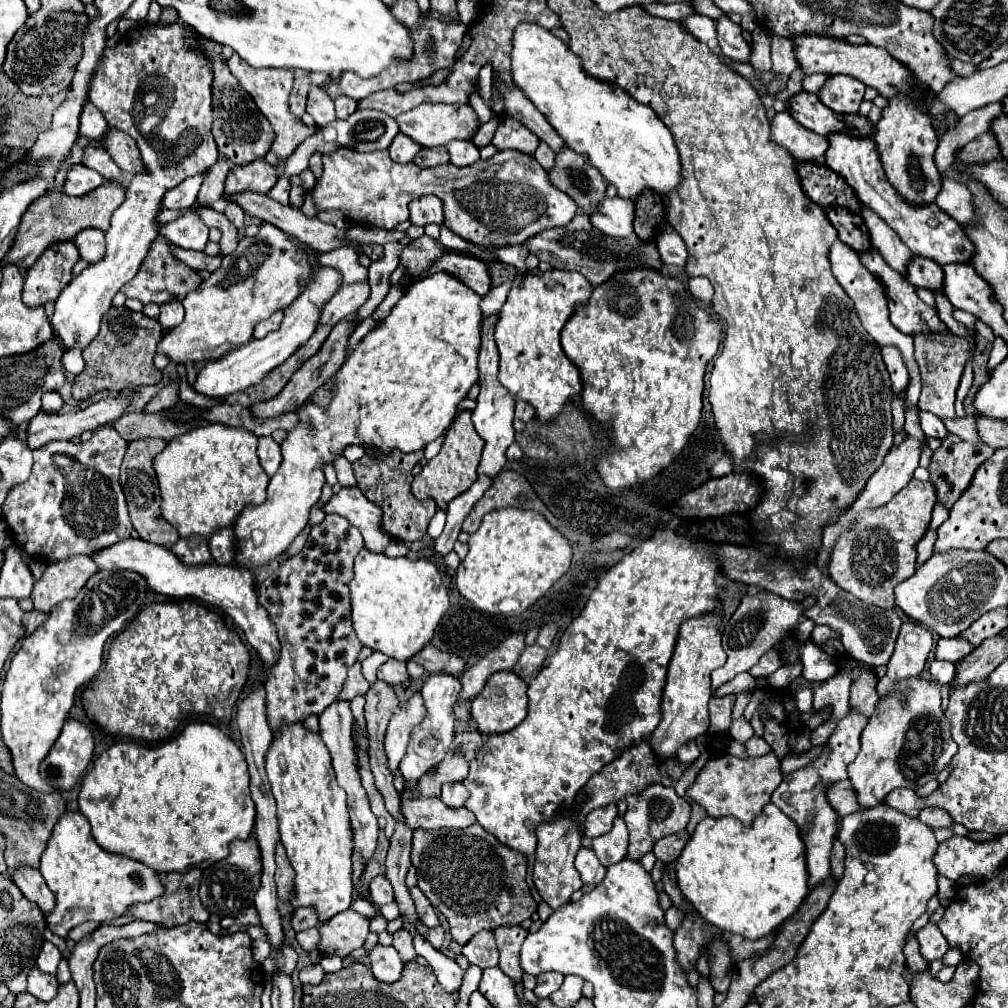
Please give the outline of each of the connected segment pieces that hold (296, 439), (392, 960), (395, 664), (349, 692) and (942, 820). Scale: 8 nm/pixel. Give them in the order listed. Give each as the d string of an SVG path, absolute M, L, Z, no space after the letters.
M438 272L438 276L428 276L426 280L420 280L418 284L412 284L406 294L398 300L398 304L392 308L392 312L382 320L380 326L376 326L374 330L370 330L352 350L352 354L346 358L346 362L340 366L340 370L332 376L334 384L336 384L336 392L330 400L328 406L322 406L318 402L314 402L312 398L304 404L300 404L294 412L298 414L298 424L286 434L286 438L282 440L282 464L278 468L278 472L270 478L268 484L268 498L264 504L256 506L250 504L248 508L244 508L242 516L238 516L238 520L234 522L234 532L236 532L236 542L238 542L238 566L248 566L248 568L262 568L266 566L270 560L278 558L280 554L284 554L284 550L294 542L294 538L304 530L304 526L308 524L308 516L310 516L310 508L318 502L320 498L320 490L326 484L324 480L324 466L332 464L336 456L340 456L344 452L346 446L364 446L364 448L374 448L382 454L390 454L394 450L400 450L404 454L408 452L416 452L420 448L424 448L426 444L430 444L432 440L436 440L444 430L448 430L450 422L456 416L456 406L462 398L468 396L468 390L478 382L478 348L480 348L480 326L482 326L482 312L480 312L480 296L474 296L474 292L470 292L470 288L466 288L460 280L454 280L452 276L446 276L446 272Z
M374 946L370 952L366 952L364 948L358 948L351 953L351 957L357 960L358 956L368 956L370 958L370 968L372 974L386 984L392 984L394 980L400 978L404 962L400 960L398 952L394 950L394 946Z
M390 658L386 664L380 666L380 670L378 670L378 680L384 680L384 682L388 682L388 684L392 684L392 686L406 682L406 680L408 680L406 664Z
M356 662L352 668L350 668L350 672L348 672L348 678L346 678L346 682L344 682L344 688L342 688L342 692L338 694L338 700L346 700L346 702L350 702L354 696L364 696L366 692L368 692L368 682L364 680L364 676L362 676L362 672L360 672L360 662Z
M924 808L918 818L928 824L930 828L952 828L954 826L954 820L952 816L946 812L946 810L940 810L940 808Z

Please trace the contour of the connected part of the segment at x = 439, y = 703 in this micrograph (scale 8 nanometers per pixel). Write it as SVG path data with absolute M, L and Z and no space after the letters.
M432 674L424 688L422 688L422 698L424 698L424 706L426 706L426 716L424 720L412 730L410 734L410 744L406 750L406 756L400 762L400 774L404 778L404 786L408 790L416 790L418 788L418 780L428 772L428 768L432 768L434 764L438 764L454 738L454 702L458 700L460 694L460 680L450 676L450 674Z

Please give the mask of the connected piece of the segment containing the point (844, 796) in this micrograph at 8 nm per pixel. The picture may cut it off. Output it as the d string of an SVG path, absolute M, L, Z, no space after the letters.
M842 780L838 784L832 784L826 790L826 796L840 816L848 816L848 814L860 810L858 800L856 800L856 792L854 792L850 780Z

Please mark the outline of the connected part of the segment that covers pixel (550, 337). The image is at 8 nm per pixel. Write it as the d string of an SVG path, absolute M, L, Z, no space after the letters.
M536 270L516 276L506 302L498 312L494 330L500 352L498 380L508 388L514 400L532 404L538 420L544 424L562 412L570 396L582 392L580 372L560 346L560 330L576 312L576 306L588 300L592 284L582 274L570 270Z

